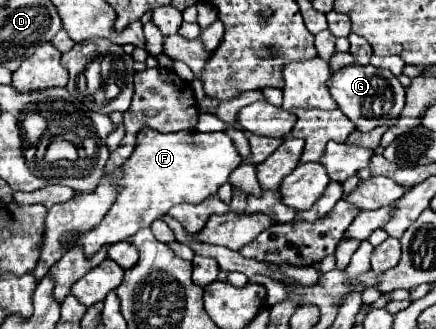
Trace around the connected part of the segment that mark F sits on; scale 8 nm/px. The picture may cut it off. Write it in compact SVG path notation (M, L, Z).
M144 128L138 132L138 142L132 156L122 166L116 202L96 228L90 230L90 234L76 238L74 244L80 244L84 254L90 258L100 250L100 246L130 238L140 228L146 228L154 220L162 218L176 204L200 204L204 198L214 196L218 188L228 182L228 176L238 168L238 162L242 162L242 156L224 132L182 130L162 134L152 128Z

